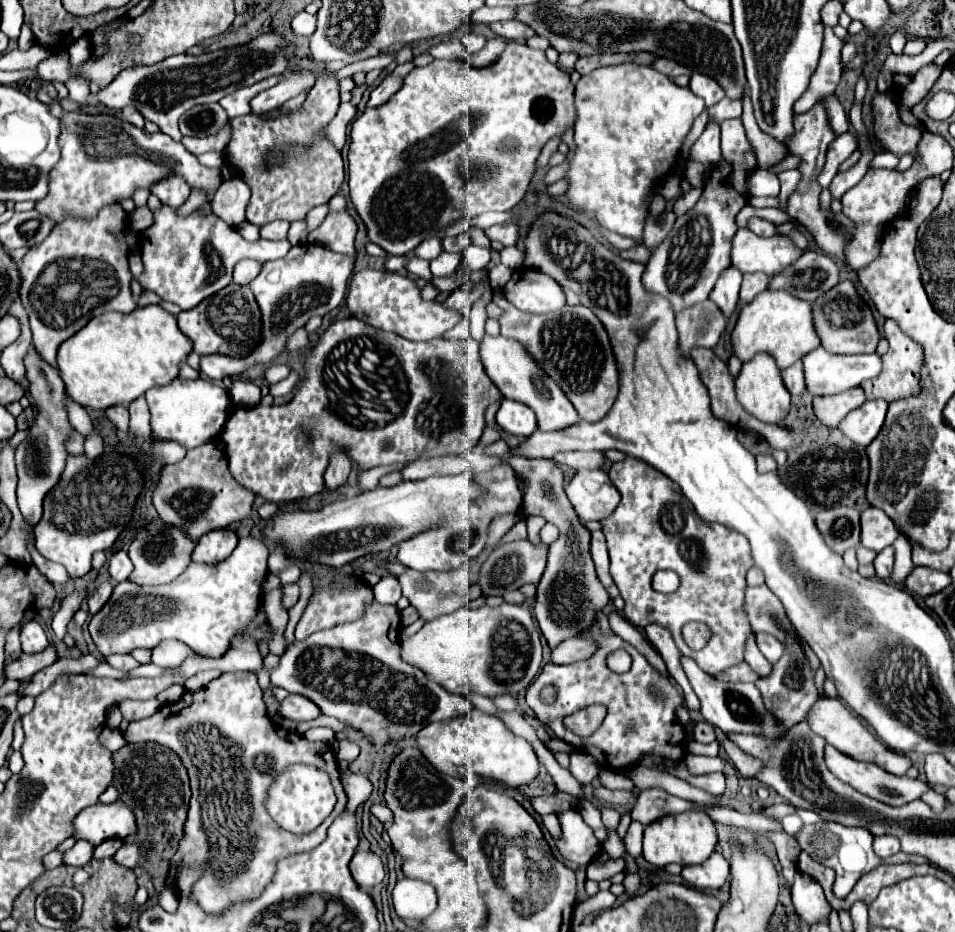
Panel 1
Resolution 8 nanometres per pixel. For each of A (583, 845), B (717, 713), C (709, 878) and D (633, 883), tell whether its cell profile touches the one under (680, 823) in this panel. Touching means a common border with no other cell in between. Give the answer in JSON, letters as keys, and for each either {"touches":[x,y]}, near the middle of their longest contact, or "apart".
{"A":"apart","B":"apart","C":{"touches":[703,861]},"D":"apart"}

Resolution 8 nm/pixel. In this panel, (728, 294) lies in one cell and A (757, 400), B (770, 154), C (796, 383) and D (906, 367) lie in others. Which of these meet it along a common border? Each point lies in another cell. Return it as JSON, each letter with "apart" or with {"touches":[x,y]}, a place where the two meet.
{"A":"apart","B":"apart","C":"apart","D":"apart"}

